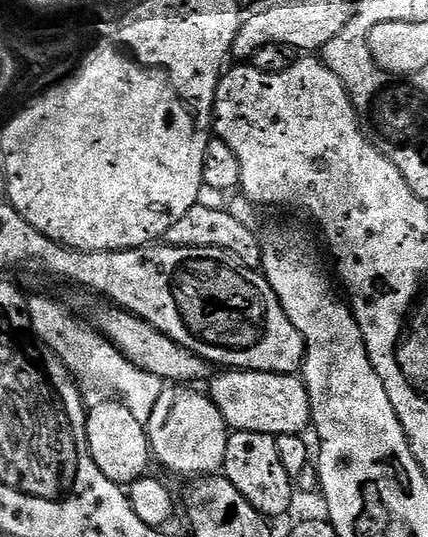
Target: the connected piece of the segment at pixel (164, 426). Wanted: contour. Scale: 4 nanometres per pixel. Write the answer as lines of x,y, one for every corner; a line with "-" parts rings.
177,396
174,400
163,398
151,414
147,425
149,446
152,455
165,468
173,472
202,472
205,478
212,477
212,472
220,473
225,462
225,451
229,445
230,433
227,425
221,419
221,411
216,403
213,404
205,396

